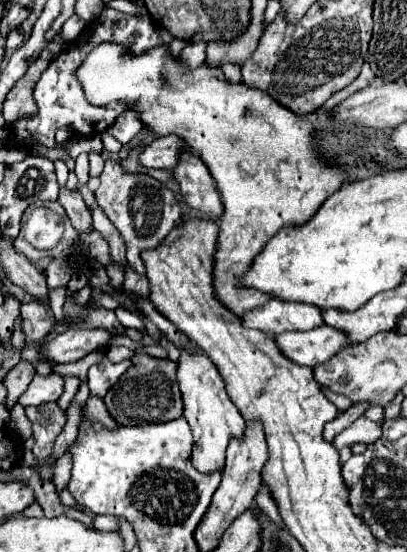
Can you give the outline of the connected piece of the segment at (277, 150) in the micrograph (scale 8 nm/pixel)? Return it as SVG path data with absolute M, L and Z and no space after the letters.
M101 43L89 53L77 75L91 105L107 105L111 101L127 103L155 133L179 135L191 149L201 153L201 159L209 167L225 207L219 223L219 247L215 253L215 291L221 303L225 303L235 315L245 315L247 311L273 299L259 289L241 287L239 281L251 269L251 261L255 261L255 257L279 229L307 223L307 219L311 219L325 203L325 199L347 181L347 171L341 161L327 161L317 151L317 135L321 131L317 131L309 119L279 105L265 91L219 79L225 77L221 69L211 69L205 65L193 71L181 69L177 59L169 55L167 47L155 47L139 57L129 57L119 45Z

